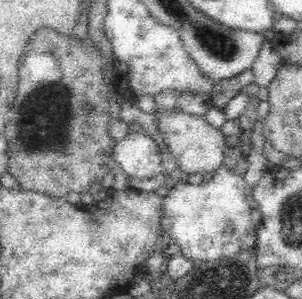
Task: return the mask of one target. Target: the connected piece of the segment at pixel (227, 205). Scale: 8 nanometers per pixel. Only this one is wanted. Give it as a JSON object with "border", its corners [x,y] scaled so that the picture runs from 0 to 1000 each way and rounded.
{"border":[[[735,545],[685,589],[576,605],[566,622],[563,645],[530,662],[530,776],[596,826],[596,846],[642,873],[656,866],[702,873],[735,860],[768,860],[775,846],[795,839],[798,799],[841,759],[828,729],[838,699],[828,696],[828,666],[821,666],[821,622],[795,582],[748,562]]]}

